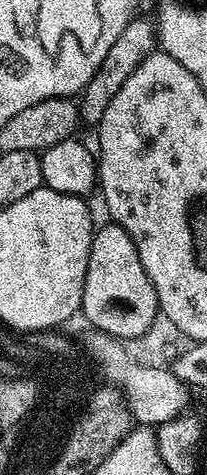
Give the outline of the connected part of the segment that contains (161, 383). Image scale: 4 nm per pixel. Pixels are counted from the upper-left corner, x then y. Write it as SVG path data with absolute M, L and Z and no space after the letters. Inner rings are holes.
M96 329L86 330L85 351L89 359L101 370L101 375L106 384L117 388L132 417L141 425L160 425L171 421L175 417L186 414L189 403L190 388L185 386L179 377L168 366L161 368L147 368L134 366L122 354L118 346L120 339Z

